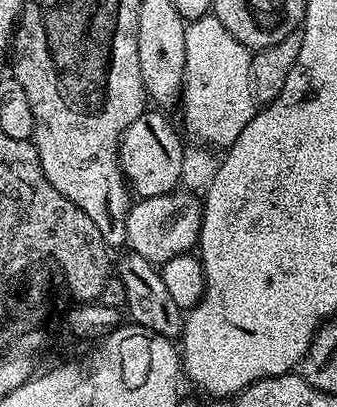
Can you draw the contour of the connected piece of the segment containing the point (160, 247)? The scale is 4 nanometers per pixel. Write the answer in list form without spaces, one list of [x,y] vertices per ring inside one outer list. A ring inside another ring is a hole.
[[[174,189],[159,197],[138,198],[130,206],[127,217],[128,250],[155,265],[171,261],[171,257],[192,252],[201,238],[202,200],[189,191]]]

